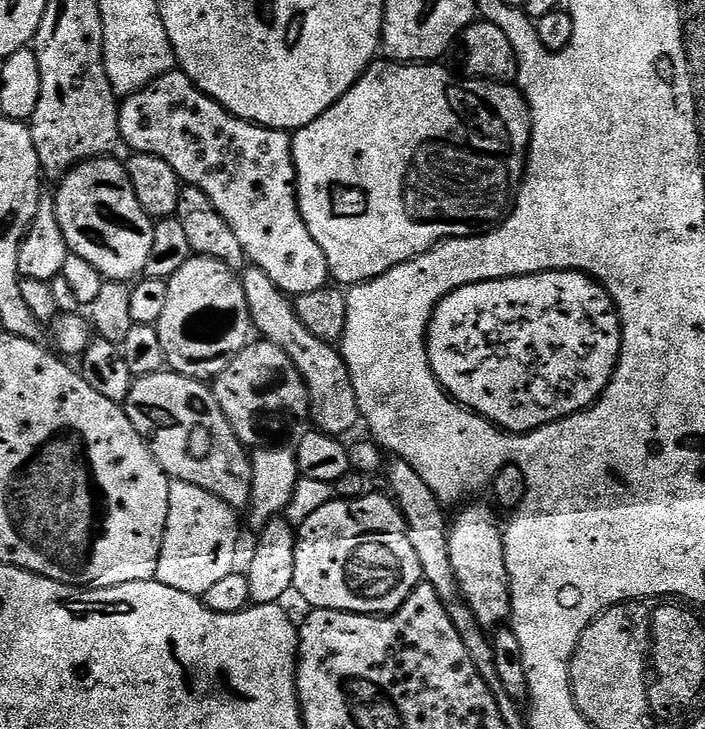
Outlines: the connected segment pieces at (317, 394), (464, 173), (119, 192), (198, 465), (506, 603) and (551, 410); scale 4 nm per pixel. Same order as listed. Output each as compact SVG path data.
M248 266L243 269L242 283L246 290L246 302L252 315L252 327L271 344L277 344L292 360L308 388L310 420L328 436L347 437L347 432L361 423L358 398L354 394L354 382L344 361L343 351L316 337L301 320L301 313L292 309L293 301L277 288L262 269Z
M387 58L377 59L368 65L368 69L364 71L363 76L357 80L355 86L348 91L341 100L334 106L330 106L330 110L326 110L314 122L310 122L304 128L297 128L292 136L292 157L296 163L296 199L300 201L300 213L306 222L306 226L310 230L310 234L314 238L314 242L318 242L318 246L322 246L322 254L326 254L326 262L328 263L328 275L337 285L348 284L347 286L355 286L363 284L370 280L377 280L380 276L389 275L397 266L405 264L406 261L412 260L415 256L421 256L422 253L428 252L430 249L437 247L445 240L459 238L469 235L471 224L484 224L480 226L496 226L500 221L508 215L515 199L520 182L524 178L524 166L528 154L528 144L532 141L532 111L528 109L528 104L524 100L524 94L519 87L513 86L508 82L493 82L490 80L477 80L475 78L461 78L459 75L451 76L440 62L393 62Z
M112 158L86 160L59 177L60 189L54 192L58 226L62 226L69 253L86 258L105 281L132 282L143 273L146 258L150 258L154 221L138 202L127 167L108 159Z
M180 370L145 372L132 381L126 411L169 477L202 486L237 510L251 505L252 461L207 383Z
M466 504L459 509L461 512L456 517L453 515L450 520L450 562L460 583L460 593L464 595L470 610L474 610L481 624L500 626L512 615L512 591L508 588L504 553L504 528L496 517L495 507L492 509L484 504Z
M532 272L528 276L507 276L504 280L483 280L477 284L455 288L444 297L442 303L437 304L432 313L432 321L428 324L428 361L435 365L440 379L444 380L461 400L480 408L480 412L500 420L507 427L517 429L532 424L543 424L544 420L552 420L552 416L560 416L564 412L572 412L574 408L595 404L605 388L611 385L616 364L620 360L621 343L620 313L617 312L612 297L603 284L583 272Z

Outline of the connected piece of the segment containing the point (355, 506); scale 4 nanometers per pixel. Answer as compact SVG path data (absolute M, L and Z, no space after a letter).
M391 495L384 496L360 496L357 500L332 500L329 504L320 504L301 524L298 524L296 534L296 553L294 554L294 582L293 589L310 604L313 609L329 608L339 612L363 612L365 614L391 614L396 612L404 603L406 598L422 582L420 575L420 563L418 553L414 550L414 542L409 538L404 522L404 515L397 508L395 500Z

